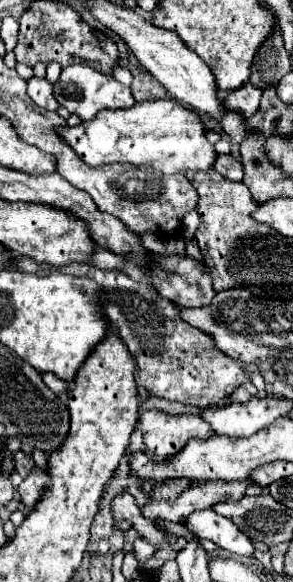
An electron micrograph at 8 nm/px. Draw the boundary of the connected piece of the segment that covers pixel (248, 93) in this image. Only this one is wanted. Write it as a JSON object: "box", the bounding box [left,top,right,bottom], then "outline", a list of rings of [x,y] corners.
{"box":[224,83,262,117],"outline":[[[246,83],[240,89],[234,89],[232,93],[228,93],[228,97],[224,99],[224,105],[228,105],[228,109],[234,107],[242,111],[246,117],[252,117],[258,111],[260,95],[262,95],[262,89]]]}

